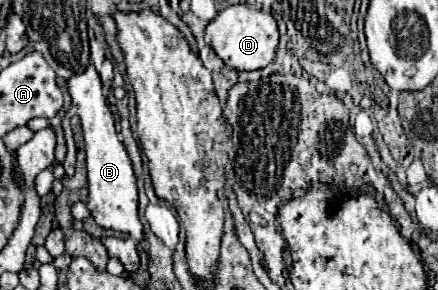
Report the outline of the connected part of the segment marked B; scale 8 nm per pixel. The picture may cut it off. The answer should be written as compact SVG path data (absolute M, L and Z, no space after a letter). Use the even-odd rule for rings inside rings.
M91 63L85 69L85 73L73 75L67 85L69 85L69 95L73 99L73 105L63 117L63 131L65 131L67 149L65 161L62 164L65 174L72 176L75 170L77 148L71 128L71 117L79 115L81 127L83 127L83 137L85 137L85 147L87 147L87 179L89 179L87 207L93 213L93 219L97 221L99 227L129 231L131 241L105 241L105 247L109 251L109 257L119 259L123 263L123 267L127 269L127 273L131 273L137 269L137 263L139 263L137 243L143 237L143 225L141 225L139 213L137 213L137 179L133 175L131 159L129 159L125 145L121 143L121 139L115 131L113 113L109 109L107 97L103 95L103 85L101 85L99 73L95 71L95 65ZM113 207L119 207L119 209L117 209L117 213L111 215ZM121 209L123 209L123 213L121 213Z

